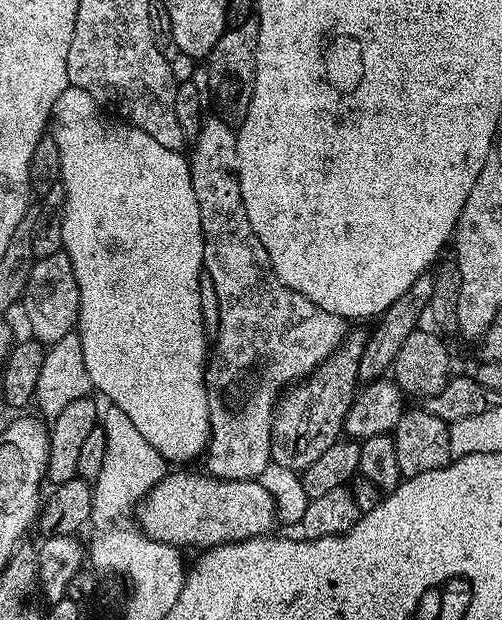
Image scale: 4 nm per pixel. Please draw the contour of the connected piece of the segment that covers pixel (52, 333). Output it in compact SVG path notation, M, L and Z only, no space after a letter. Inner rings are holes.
M63 252L57 254L41 253L36 262L30 268L30 280L26 280L22 307L24 306L24 318L28 321L31 337L37 342L51 344L62 340L62 336L73 333L80 321L80 293L78 292L78 280L74 280L74 264L70 264L70 256Z

